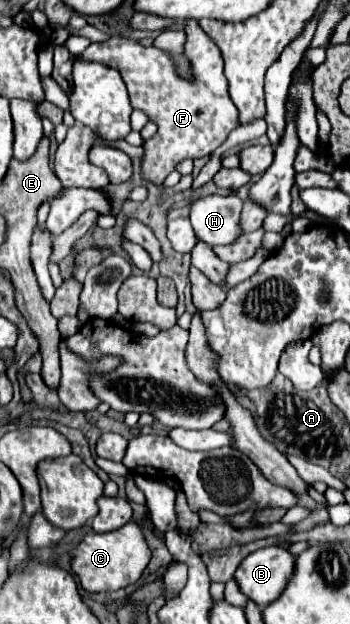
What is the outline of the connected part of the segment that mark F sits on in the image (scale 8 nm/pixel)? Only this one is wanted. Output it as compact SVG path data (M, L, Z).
M188 19L184 31L184 49L188 61L192 63L196 81L170 77L170 67L138 67L138 41L134 39L110 37L106 43L88 45L88 49L78 55L80 59L102 61L110 67L116 67L128 87L132 107L144 111L148 119L158 125L156 135L144 143L142 157L142 177L154 185L162 185L180 161L212 155L214 149L226 141L230 131L240 125L236 105L228 95L228 81L224 79L224 61L220 49L208 35L204 35L204 29L198 25L198 21Z

